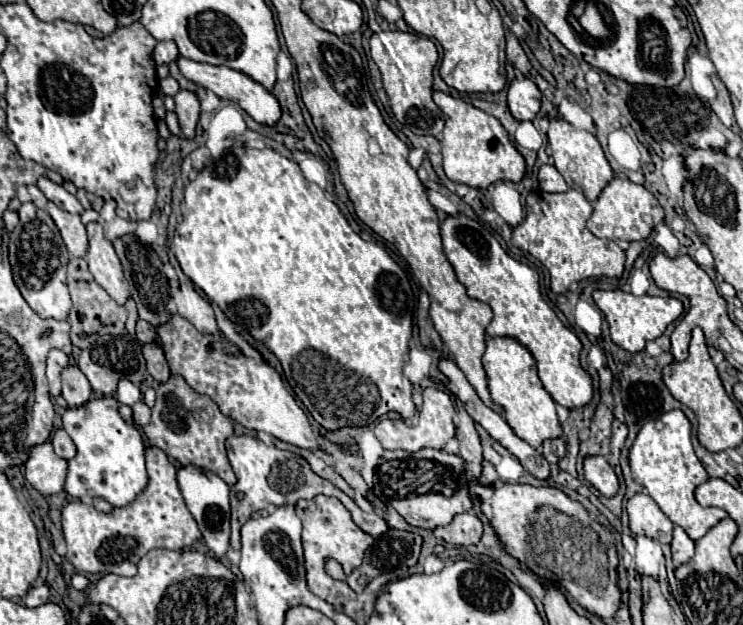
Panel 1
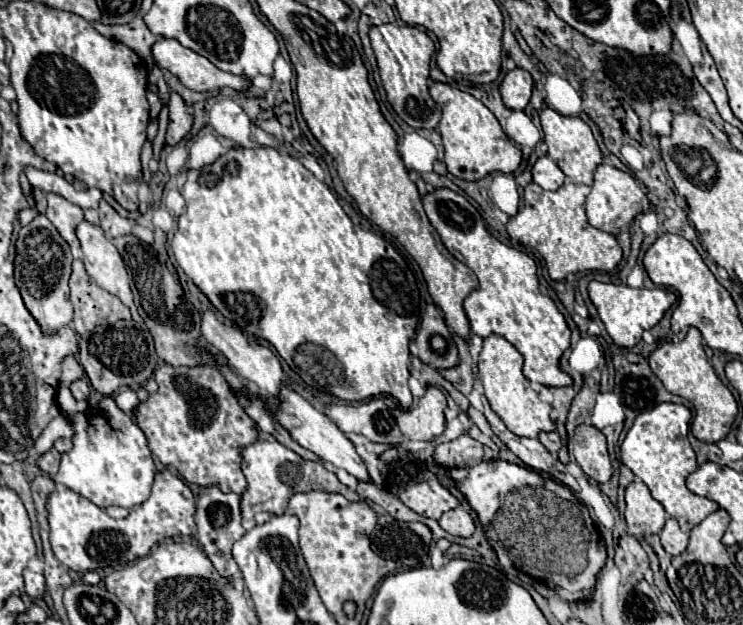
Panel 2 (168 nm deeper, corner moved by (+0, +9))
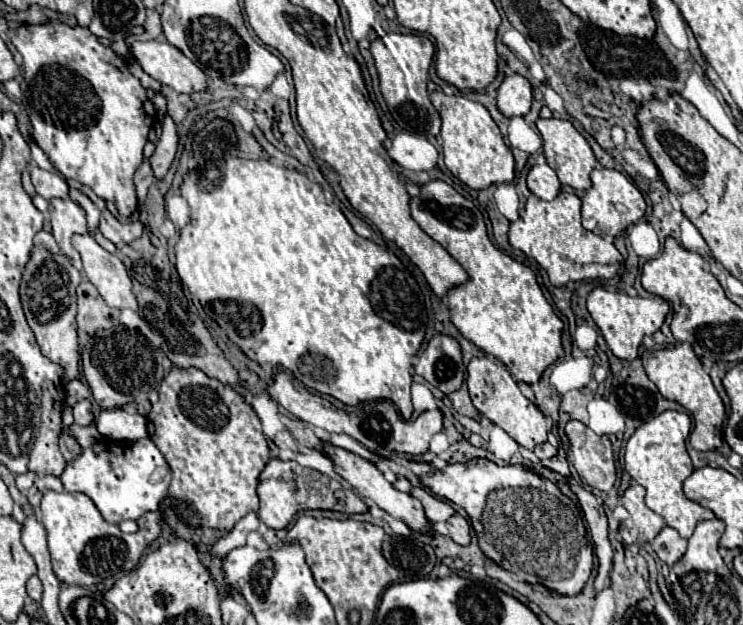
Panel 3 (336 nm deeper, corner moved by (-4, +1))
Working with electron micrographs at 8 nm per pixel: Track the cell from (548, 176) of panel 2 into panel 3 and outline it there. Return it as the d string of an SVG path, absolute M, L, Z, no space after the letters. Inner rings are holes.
M548 164L532 166L526 184L528 184L530 192L542 200L554 200L558 196L558 192L562 190L562 184L560 184L556 172Z

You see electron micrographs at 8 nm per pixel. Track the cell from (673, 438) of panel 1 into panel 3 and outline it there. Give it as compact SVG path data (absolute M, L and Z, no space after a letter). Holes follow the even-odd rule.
M666 410L642 424L628 440L624 454L626 472L646 488L646 506L666 520L668 526L676 528L682 538L690 538L696 524L702 520L714 520L714 512L692 502L684 496L682 484L694 472L692 460L686 452L686 440L690 436L692 420L686 412Z

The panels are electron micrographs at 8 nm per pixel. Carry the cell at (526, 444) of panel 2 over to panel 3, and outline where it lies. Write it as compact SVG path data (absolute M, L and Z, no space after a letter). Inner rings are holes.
M570 484L572 492L578 496L578 504L584 510L584 516L588 520L588 528L590 528L590 536L596 548L596 556L598 556L598 578L594 582L596 592L604 586L604 578L610 574L612 570L612 546L608 540L608 522L606 522L606 514L602 504L594 498L592 492L584 490L578 484Z

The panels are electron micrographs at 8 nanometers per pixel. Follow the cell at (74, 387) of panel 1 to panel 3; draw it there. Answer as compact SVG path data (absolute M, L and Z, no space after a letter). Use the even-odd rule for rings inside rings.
M80 400L80 402L76 402L72 410L74 410L74 422L76 422L76 424L80 424L80 426L92 424L94 414L92 414L92 404L90 404L90 400Z

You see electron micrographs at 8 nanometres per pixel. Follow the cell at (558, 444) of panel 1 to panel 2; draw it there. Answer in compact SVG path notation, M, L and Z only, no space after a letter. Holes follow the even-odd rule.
M542 432L542 434L538 434L538 440L540 440L542 446L546 446L548 452L552 452L552 454L556 454L556 452L560 450L560 446L562 446L556 432Z

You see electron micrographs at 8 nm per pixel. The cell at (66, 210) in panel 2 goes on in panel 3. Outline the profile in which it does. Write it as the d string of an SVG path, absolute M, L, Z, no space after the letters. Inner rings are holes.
M54 198L50 200L50 224L52 224L52 234L60 246L60 250L74 262L74 266L82 272L82 260L80 254L74 250L74 246L70 244L74 234L86 234L88 226L86 226L86 214L84 210L72 202L72 200L62 200L62 198Z

